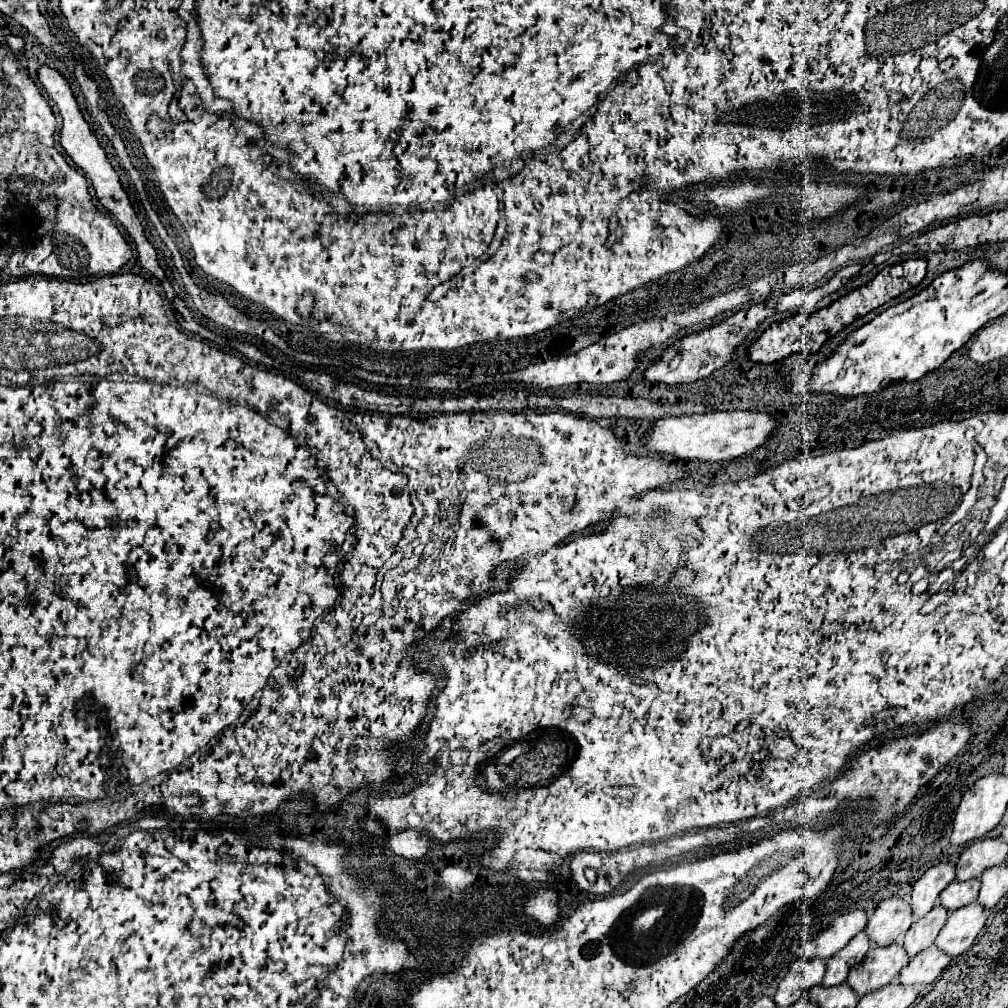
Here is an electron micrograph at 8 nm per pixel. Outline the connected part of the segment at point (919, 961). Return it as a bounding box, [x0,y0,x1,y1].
[901,947,951,985]

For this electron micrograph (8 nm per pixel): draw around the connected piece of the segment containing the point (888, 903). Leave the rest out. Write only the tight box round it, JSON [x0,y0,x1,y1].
[865,897,913,947]

